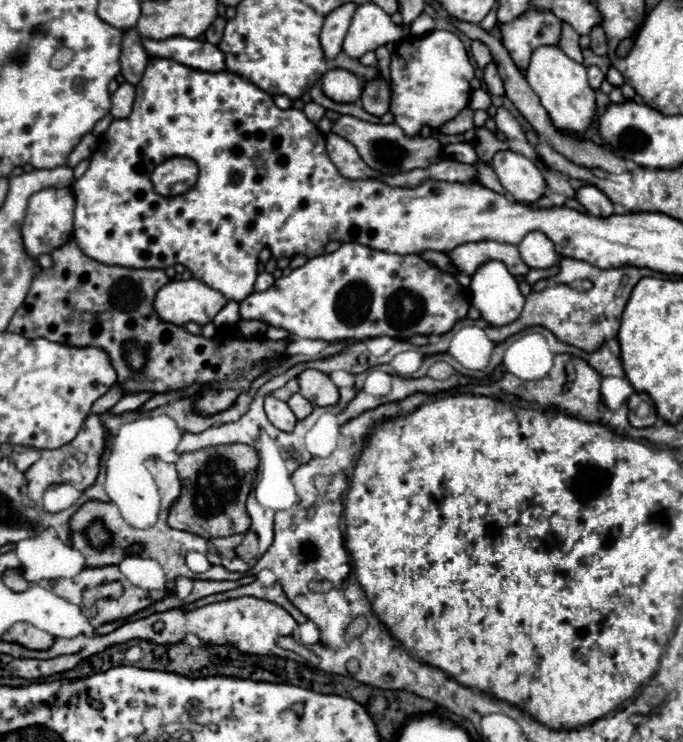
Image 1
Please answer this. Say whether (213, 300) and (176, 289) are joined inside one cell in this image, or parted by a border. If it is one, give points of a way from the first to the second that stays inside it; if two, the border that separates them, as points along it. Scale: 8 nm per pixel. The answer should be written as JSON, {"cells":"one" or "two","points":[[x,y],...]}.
{"cells":"one","points":[[195,293]]}

